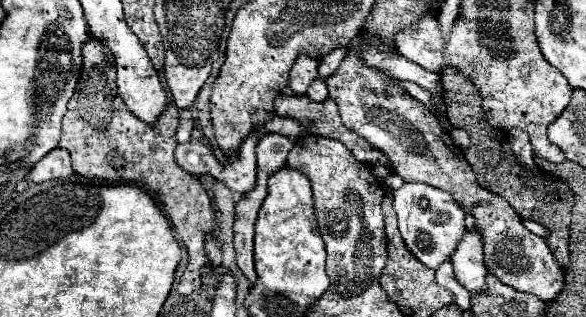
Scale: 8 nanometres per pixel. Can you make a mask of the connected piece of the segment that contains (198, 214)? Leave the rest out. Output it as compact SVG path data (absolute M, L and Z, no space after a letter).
M88 40L84 46L82 80L68 102L68 112L62 120L60 146L70 152L72 168L78 176L108 184L130 182L148 186L144 190L154 192L152 196L158 198L156 204L166 212L172 228L188 248L188 268L178 284L178 292L186 296L200 288L200 268L208 264L204 236L214 232L216 212L200 180L184 172L174 160L174 150L178 146L174 136L178 124L180 112L172 102L168 102L162 120L158 120L158 128L150 128L148 124L142 124L142 120L130 116L130 110L122 104L114 84L114 60L110 60L110 52L106 52L102 44Z

